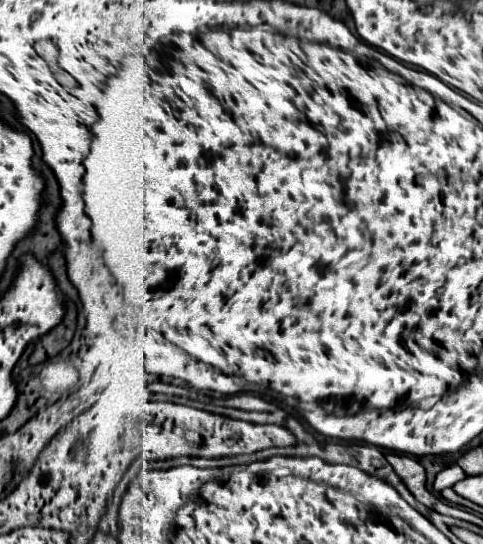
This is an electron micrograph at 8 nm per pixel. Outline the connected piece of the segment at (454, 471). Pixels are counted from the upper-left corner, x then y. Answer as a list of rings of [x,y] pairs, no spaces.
[[[450,465],[446,469],[442,469],[438,475],[436,475],[436,481],[434,481],[434,489],[436,491],[442,491],[446,487],[454,487],[454,483],[462,481],[466,477],[466,473],[458,467],[458,465]]]

